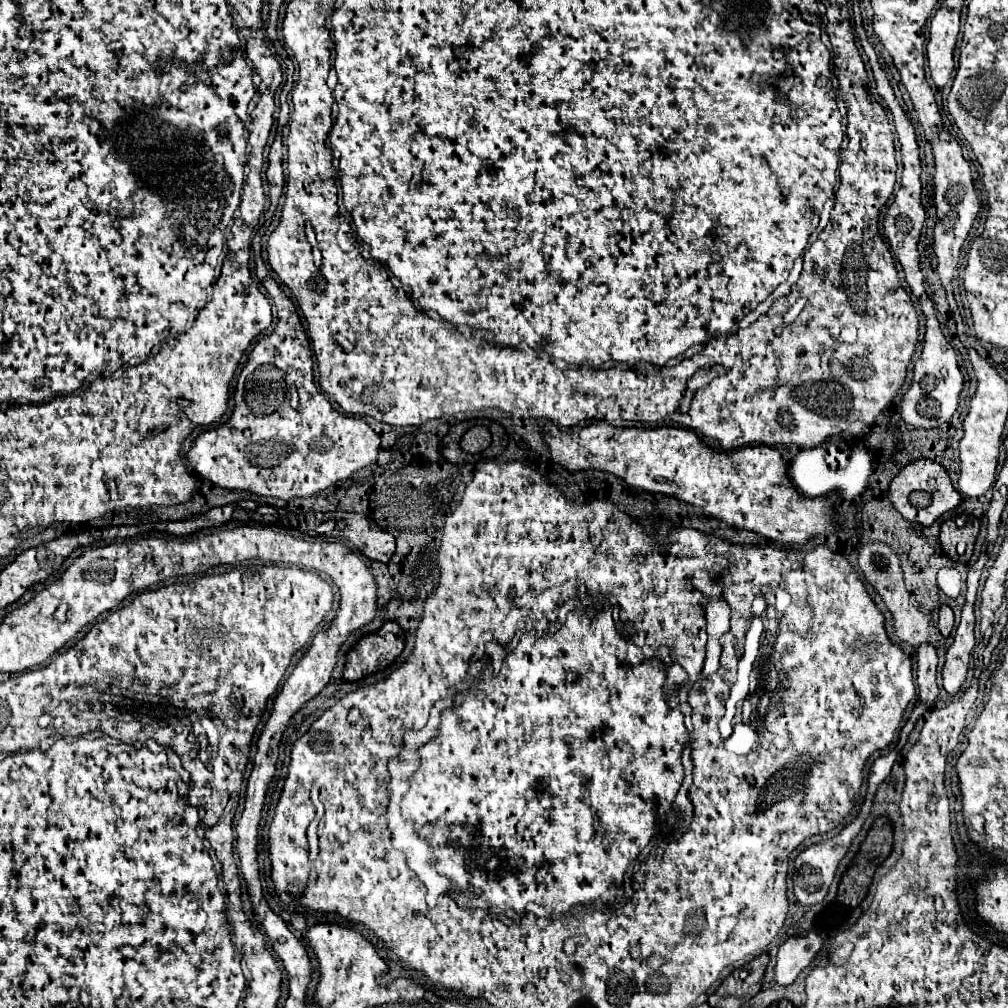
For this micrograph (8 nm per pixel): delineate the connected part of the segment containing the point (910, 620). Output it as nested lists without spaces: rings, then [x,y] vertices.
[[[868,542],[860,548],[860,554],[858,554],[858,566],[860,570],[864,572],[864,578],[874,586],[874,590],[884,598],[888,610],[892,612],[894,616],[894,634],[898,636],[900,642],[912,646],[912,648],[918,648],[922,642],[928,640],[928,618],[916,608],[910,604],[908,600],[908,590],[904,586],[904,578],[902,578],[902,568],[900,568],[900,560],[898,556],[890,550],[888,544],[884,542]]]

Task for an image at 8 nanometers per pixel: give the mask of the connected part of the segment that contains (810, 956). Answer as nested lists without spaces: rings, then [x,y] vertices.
[[[814,932],[802,936],[790,936],[778,950],[778,962],[774,968],[774,978],[780,986],[788,986],[796,976],[814,960],[822,946],[822,938]]]

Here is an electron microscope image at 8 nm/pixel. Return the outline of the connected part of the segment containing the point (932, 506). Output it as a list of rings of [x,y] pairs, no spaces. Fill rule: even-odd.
[[[916,460],[906,464],[890,482],[888,488],[888,500],[894,504],[894,508],[910,522],[918,522],[922,526],[930,526],[938,516],[942,516],[948,510],[954,510],[960,504],[960,494],[952,488],[948,472],[934,460]]]

